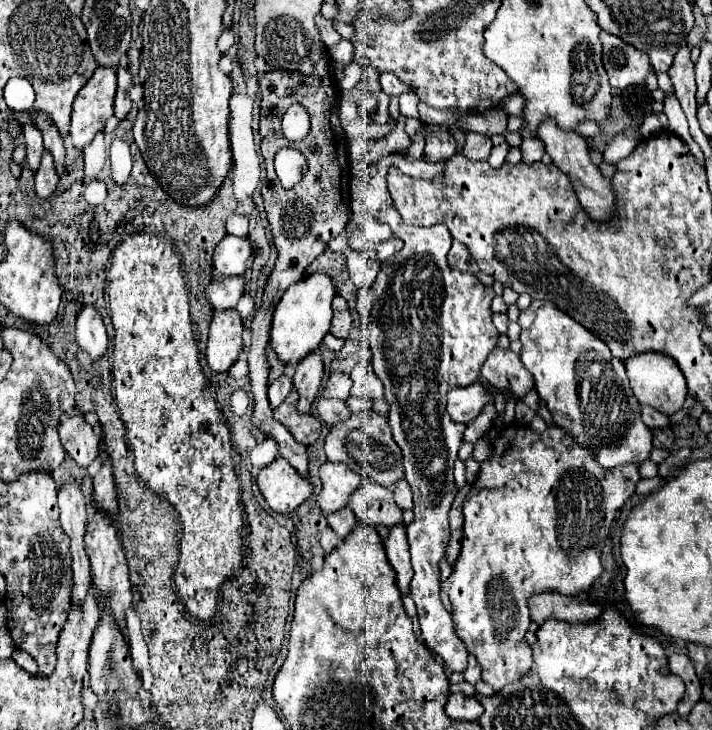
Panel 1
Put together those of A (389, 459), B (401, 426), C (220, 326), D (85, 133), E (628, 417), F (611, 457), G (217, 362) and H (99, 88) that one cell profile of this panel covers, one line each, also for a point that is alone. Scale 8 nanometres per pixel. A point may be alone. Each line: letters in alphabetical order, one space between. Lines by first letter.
A
B
C G
D H
E F

